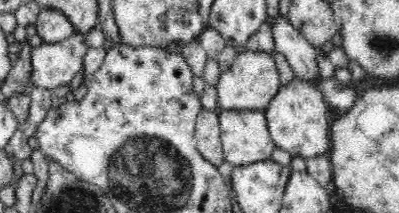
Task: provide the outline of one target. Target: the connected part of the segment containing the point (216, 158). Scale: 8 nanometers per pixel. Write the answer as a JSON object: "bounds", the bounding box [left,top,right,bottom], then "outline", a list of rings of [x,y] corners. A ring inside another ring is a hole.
{"bounds":[194,108,225,167],"outline":[[[203,108],[196,119],[194,137],[197,149],[209,163],[218,167],[225,162],[220,137],[220,123],[215,110]]]}

